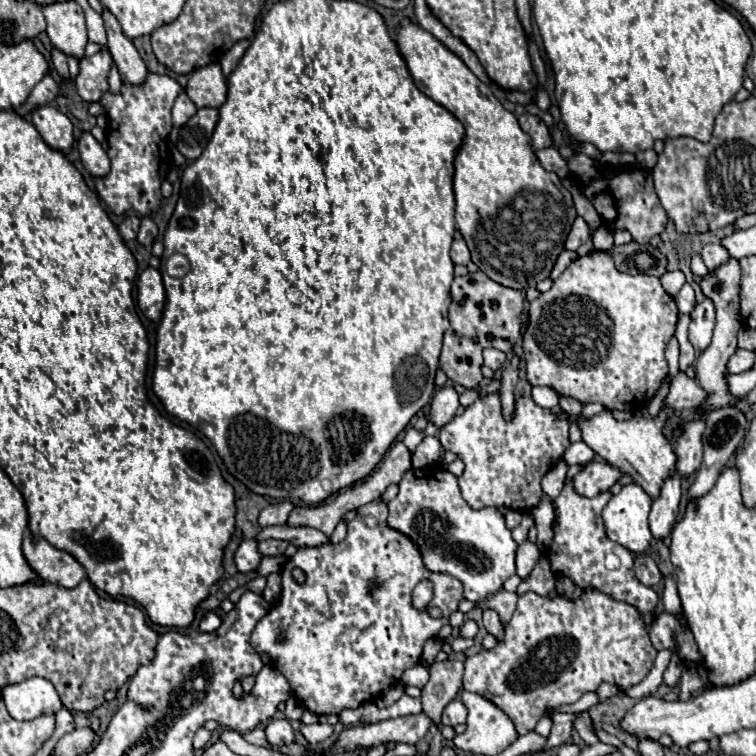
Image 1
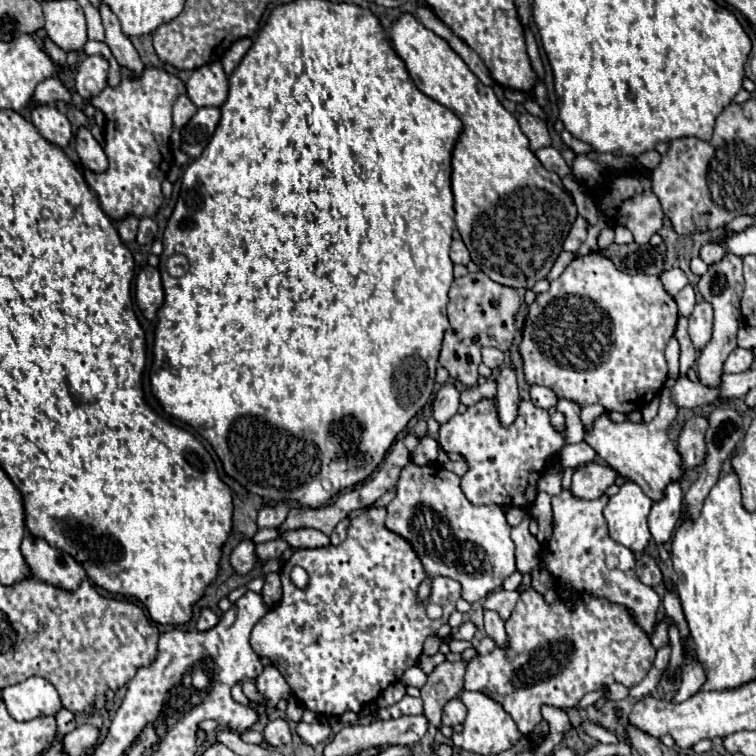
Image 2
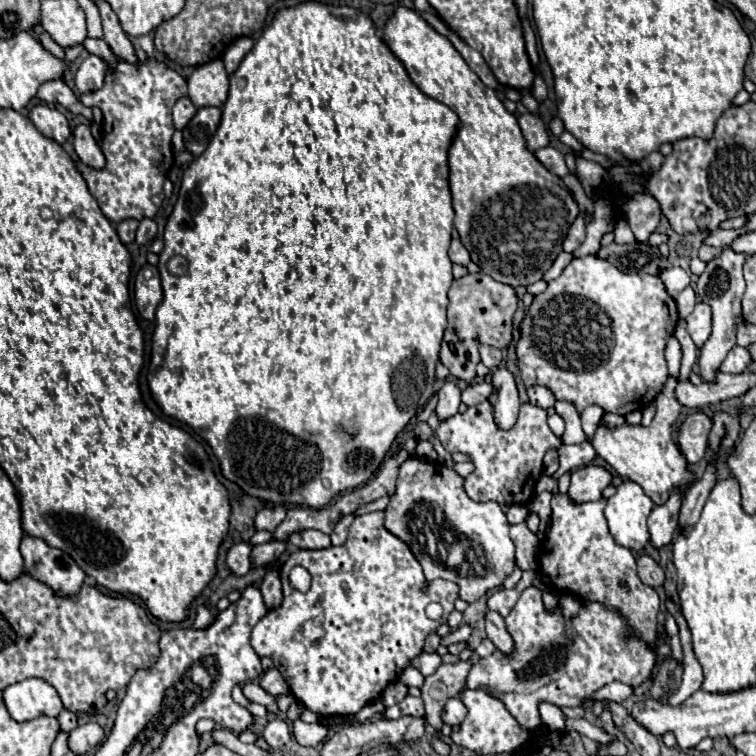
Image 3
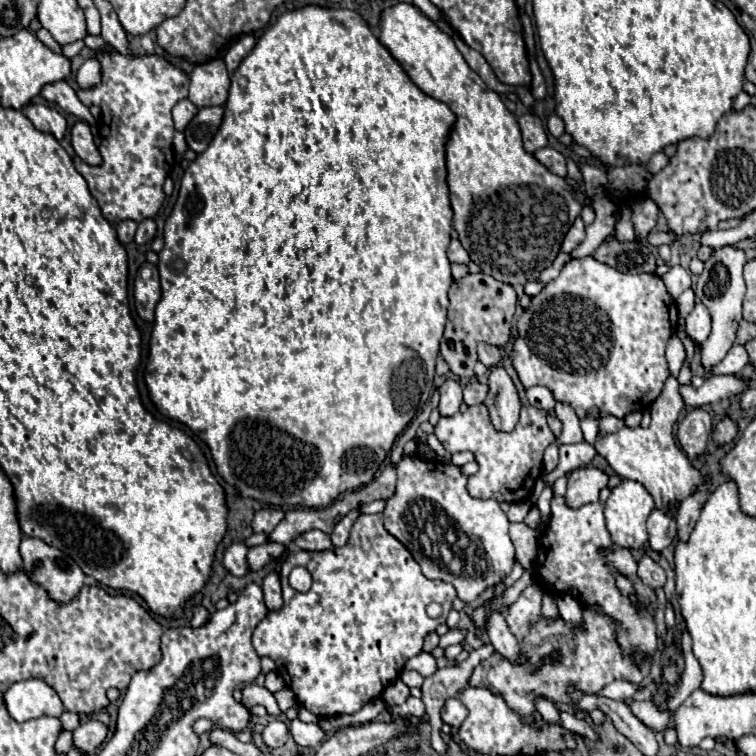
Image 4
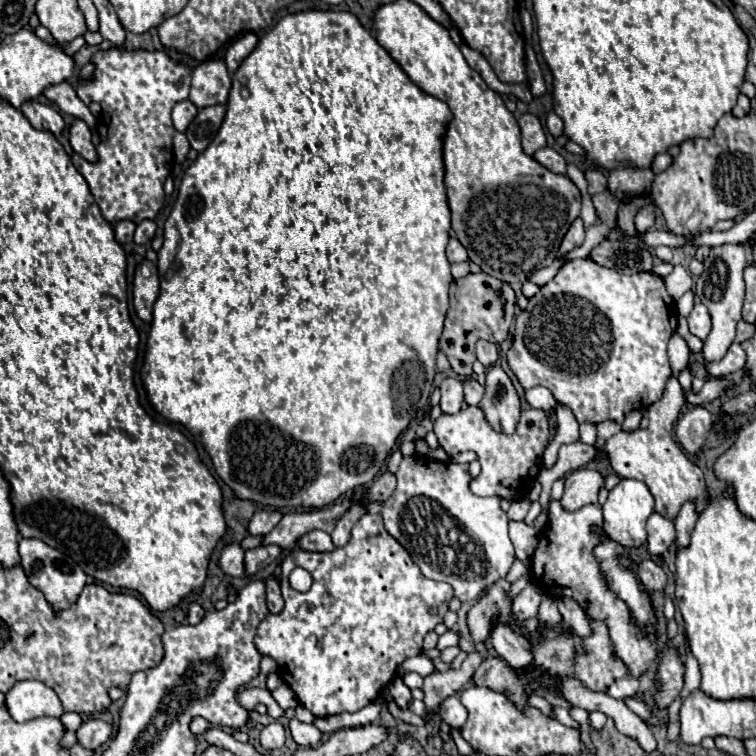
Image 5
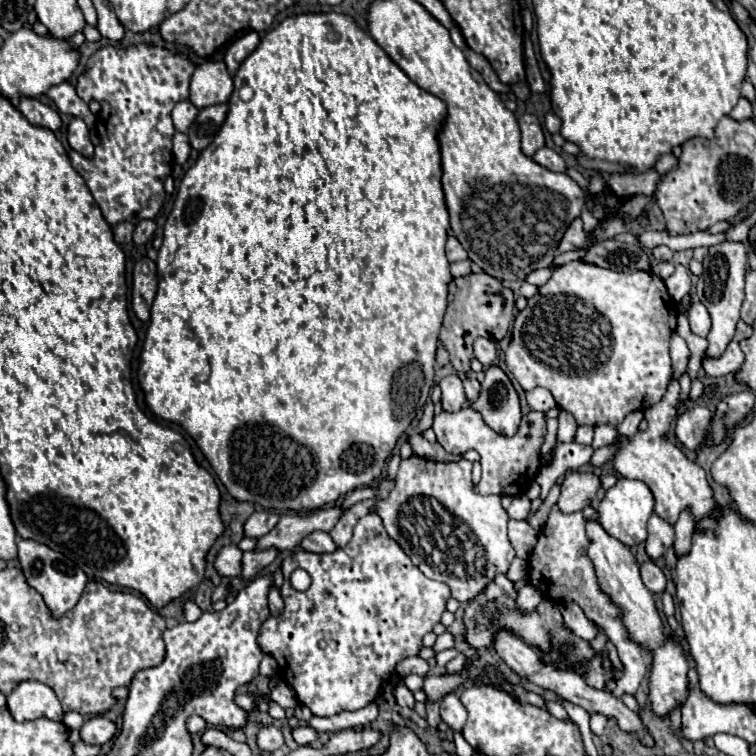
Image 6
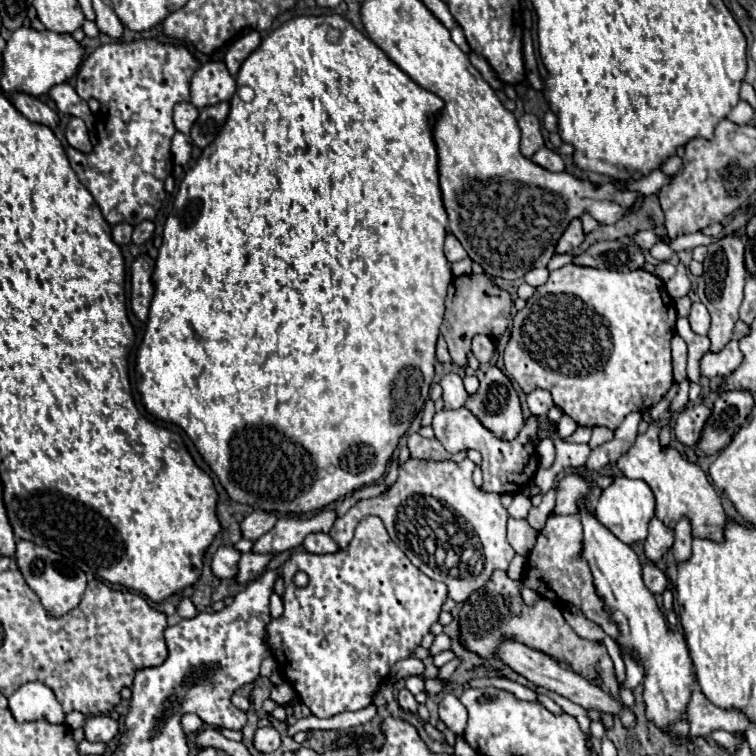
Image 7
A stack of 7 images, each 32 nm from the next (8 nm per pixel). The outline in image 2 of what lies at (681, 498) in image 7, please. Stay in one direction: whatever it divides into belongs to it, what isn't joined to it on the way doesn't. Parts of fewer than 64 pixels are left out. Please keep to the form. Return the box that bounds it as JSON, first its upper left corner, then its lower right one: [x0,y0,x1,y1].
[584,378,682,500]

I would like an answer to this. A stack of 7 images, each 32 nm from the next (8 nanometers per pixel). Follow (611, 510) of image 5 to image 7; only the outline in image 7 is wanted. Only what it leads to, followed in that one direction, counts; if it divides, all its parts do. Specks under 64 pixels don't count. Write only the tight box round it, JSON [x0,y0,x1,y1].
[594,476,654,544]

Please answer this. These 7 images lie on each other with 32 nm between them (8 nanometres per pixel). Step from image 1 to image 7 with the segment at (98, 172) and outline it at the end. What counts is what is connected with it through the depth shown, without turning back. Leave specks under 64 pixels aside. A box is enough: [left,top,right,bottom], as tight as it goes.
[66,118,92,154]

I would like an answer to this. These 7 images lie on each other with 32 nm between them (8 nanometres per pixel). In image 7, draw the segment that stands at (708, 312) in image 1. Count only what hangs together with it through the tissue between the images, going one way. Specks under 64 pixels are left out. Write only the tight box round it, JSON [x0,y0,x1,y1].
[688,302,710,336]

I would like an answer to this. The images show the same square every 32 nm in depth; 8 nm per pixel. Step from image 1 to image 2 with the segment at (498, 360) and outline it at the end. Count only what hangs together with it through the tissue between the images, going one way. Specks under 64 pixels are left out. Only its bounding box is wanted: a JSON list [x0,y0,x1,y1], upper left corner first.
[482,348,504,370]

